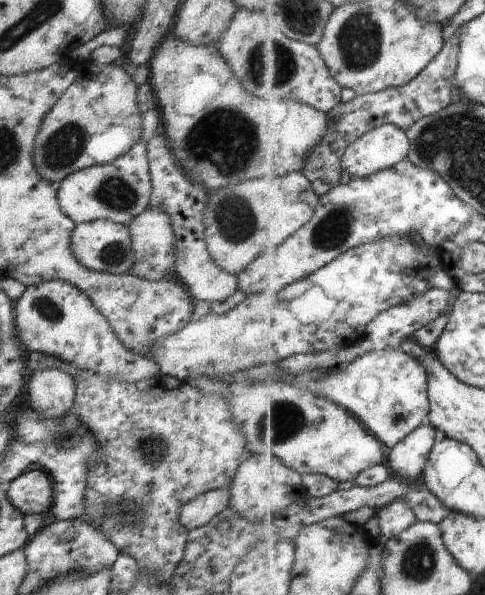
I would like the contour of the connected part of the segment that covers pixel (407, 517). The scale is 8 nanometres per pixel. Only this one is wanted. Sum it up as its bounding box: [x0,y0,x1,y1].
[376,500,419,540]

